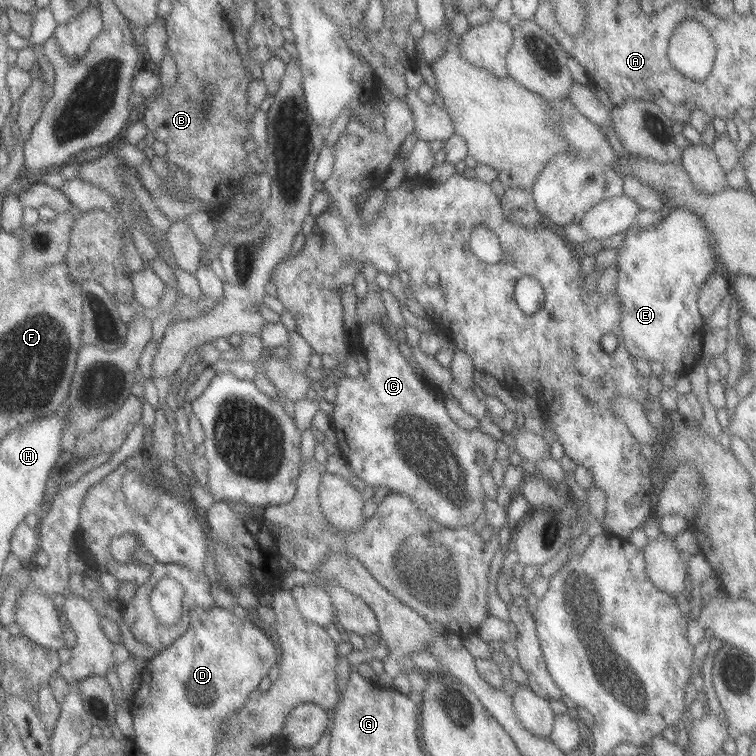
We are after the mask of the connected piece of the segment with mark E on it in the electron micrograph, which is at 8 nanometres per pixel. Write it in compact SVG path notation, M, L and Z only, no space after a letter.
M684 208L667 209L663 220L659 221L655 226L651 228L639 228L637 225L632 224L629 228L624 230L623 242L616 248L616 255L614 260L614 269L617 276L615 280L615 297L619 301L619 311L621 311L621 318L619 318L619 333L621 333L621 341L623 341L623 347L627 350L627 353L631 358L637 361L642 360L651 362L659 362L663 371L667 371L673 375L673 377L682 377L691 371L691 368L696 363L696 360L701 357L701 343L704 320L699 315L697 309L697 293L699 292L699 286L703 285L703 282L709 278L709 275L713 272L718 272L718 266L716 260L714 260L714 250L712 249L710 238L702 219L697 214L693 214L690 210Z

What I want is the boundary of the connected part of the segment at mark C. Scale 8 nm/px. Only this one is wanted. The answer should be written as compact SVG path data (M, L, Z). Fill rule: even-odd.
M375 322L359 326L356 347L367 361L367 372L349 380L337 378L329 417L338 439L337 446L343 451L349 468L366 486L408 496L417 510L443 528L473 526L476 518L483 515L480 476L489 471L495 458L495 440L483 434L480 428L469 431L450 420L443 407L444 395L415 376L409 361L398 352L396 342L389 338L383 326ZM475 454L481 454L483 460L477 461Z

